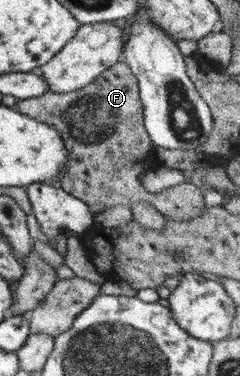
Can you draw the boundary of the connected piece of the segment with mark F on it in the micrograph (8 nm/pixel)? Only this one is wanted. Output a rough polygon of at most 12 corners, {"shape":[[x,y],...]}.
{"shape":[[122,59],[83,88],[18,99],[60,133],[59,185],[87,205],[204,212],[189,179],[151,194],[158,166]]}

